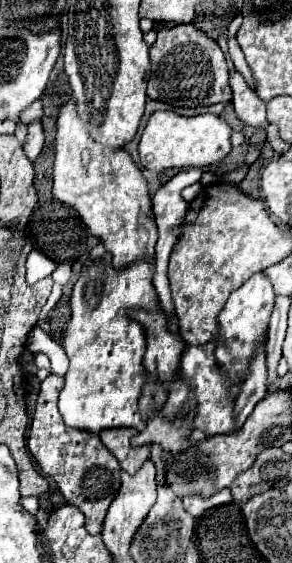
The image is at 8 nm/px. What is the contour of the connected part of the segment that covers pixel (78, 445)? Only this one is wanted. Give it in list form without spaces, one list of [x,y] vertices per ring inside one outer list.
[[[52,374],[46,380],[42,380],[36,412],[28,432],[28,450],[36,460],[36,464],[40,466],[40,472],[44,476],[54,478],[66,502],[78,506],[84,512],[86,530],[90,534],[98,534],[104,524],[106,510],[120,486],[120,464],[96,434],[90,434],[88,430],[68,428],[62,422],[62,416],[56,408],[62,388],[64,388],[62,376]]]

